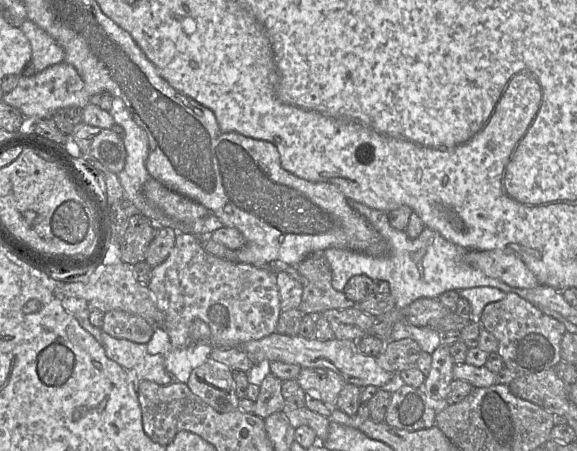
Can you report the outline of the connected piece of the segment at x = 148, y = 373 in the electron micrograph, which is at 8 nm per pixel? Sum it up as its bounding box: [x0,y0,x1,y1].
[101,331,175,385]

